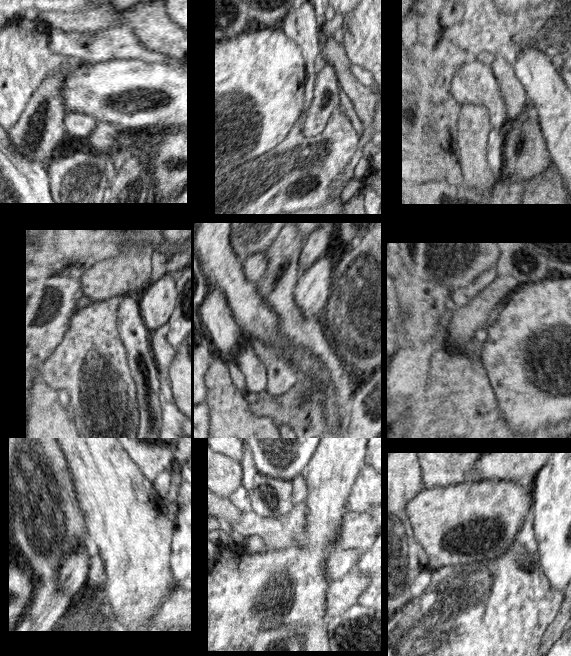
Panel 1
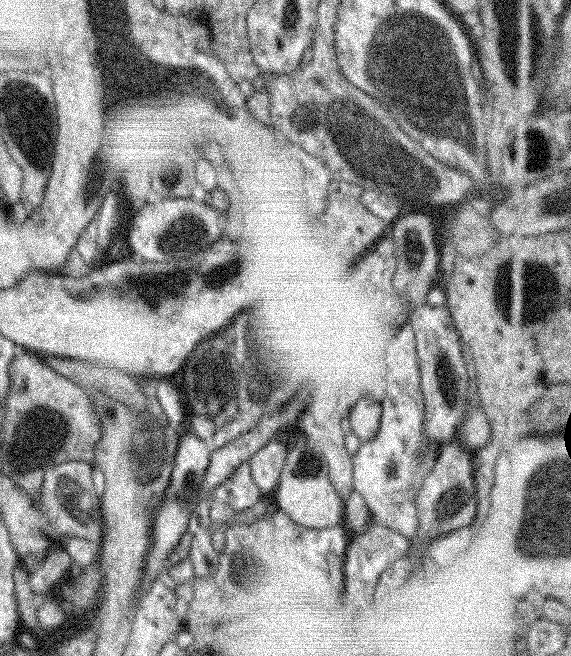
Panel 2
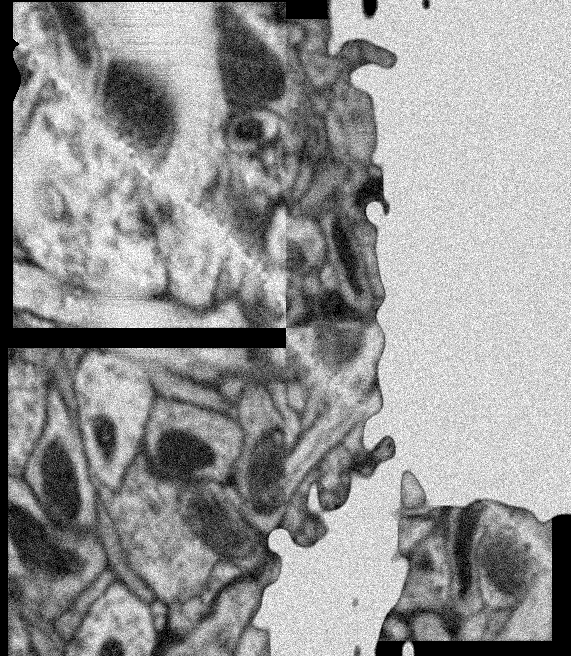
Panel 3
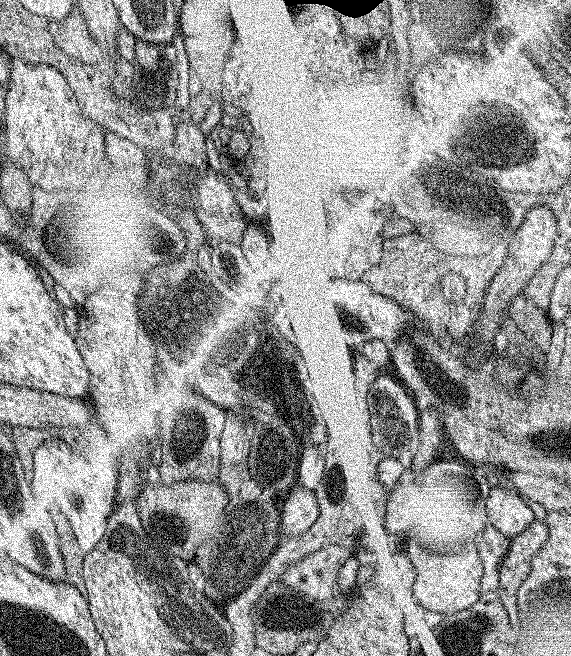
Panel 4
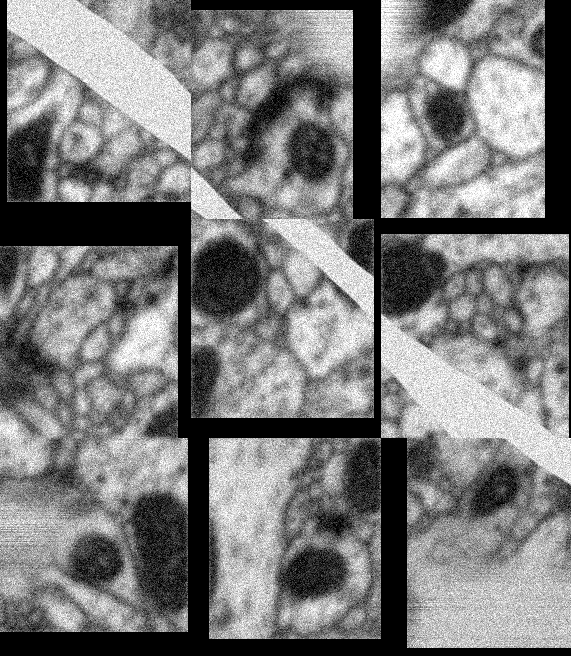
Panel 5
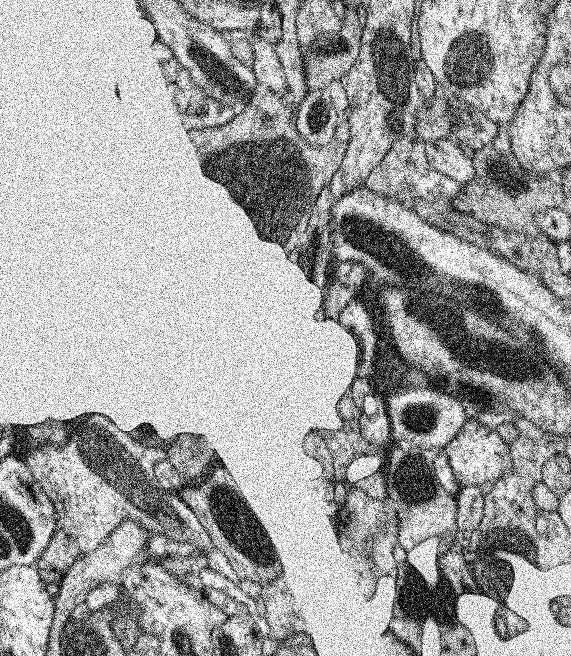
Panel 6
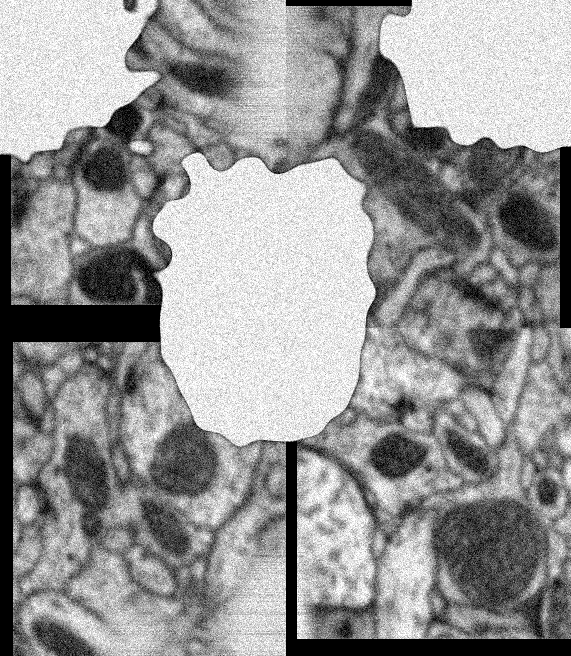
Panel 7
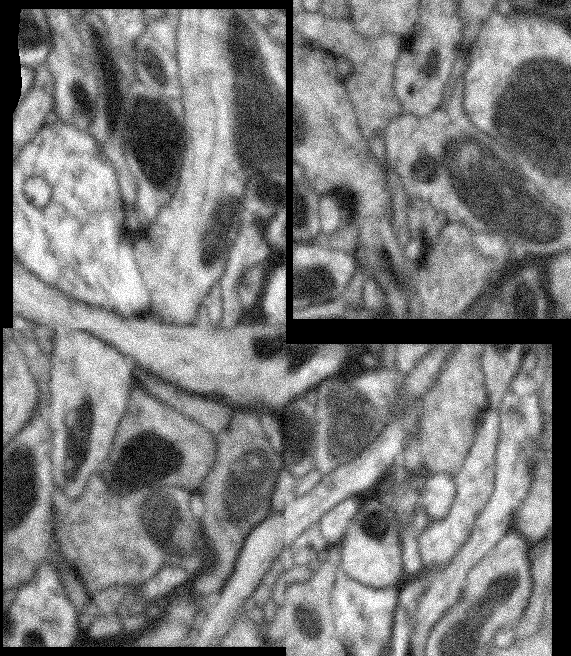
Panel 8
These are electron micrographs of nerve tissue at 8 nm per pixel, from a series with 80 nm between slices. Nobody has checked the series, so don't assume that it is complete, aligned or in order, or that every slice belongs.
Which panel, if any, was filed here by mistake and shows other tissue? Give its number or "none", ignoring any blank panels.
5

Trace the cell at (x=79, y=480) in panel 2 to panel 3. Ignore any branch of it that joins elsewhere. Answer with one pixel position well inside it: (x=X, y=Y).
(x=175, y=530)

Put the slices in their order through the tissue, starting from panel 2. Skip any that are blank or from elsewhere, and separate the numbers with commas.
2, 8, 3, 1, 4, 7, 6

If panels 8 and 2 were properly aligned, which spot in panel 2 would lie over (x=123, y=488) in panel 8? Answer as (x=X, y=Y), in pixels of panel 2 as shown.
(x=27, y=466)

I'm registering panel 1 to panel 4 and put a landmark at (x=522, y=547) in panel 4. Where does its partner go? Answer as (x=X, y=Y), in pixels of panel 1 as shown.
(x=142, y=340)

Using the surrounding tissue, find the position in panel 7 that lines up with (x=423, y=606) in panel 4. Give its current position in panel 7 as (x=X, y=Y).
(x=80, y=233)

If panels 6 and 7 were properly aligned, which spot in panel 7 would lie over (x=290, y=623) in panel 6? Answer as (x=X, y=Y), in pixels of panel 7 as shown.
(x=16, y=292)

